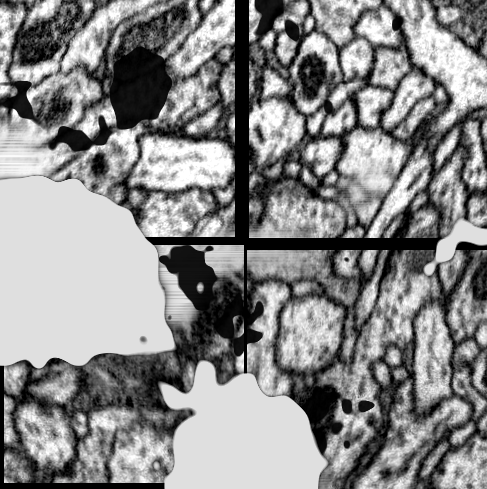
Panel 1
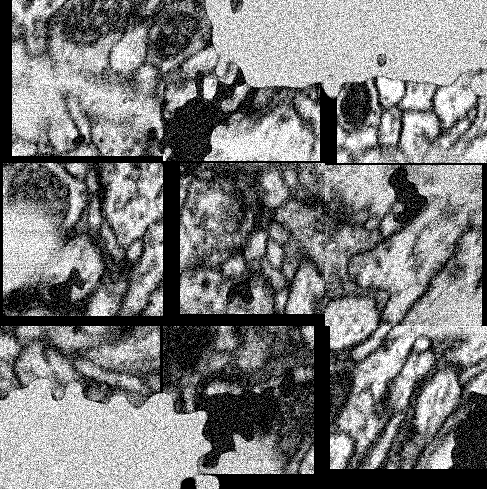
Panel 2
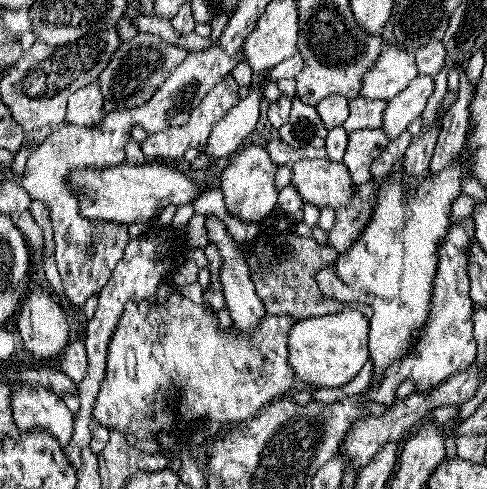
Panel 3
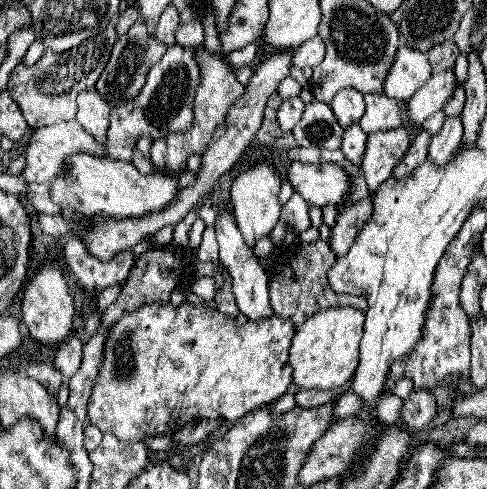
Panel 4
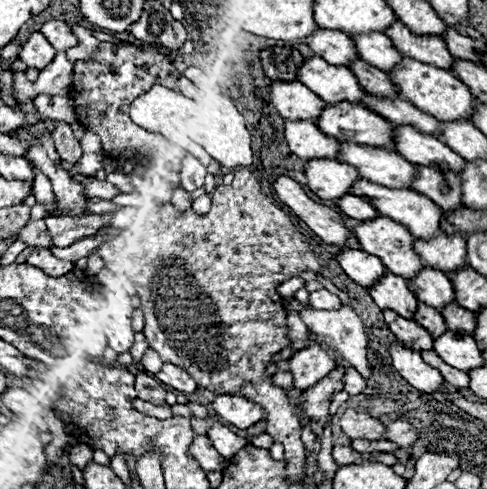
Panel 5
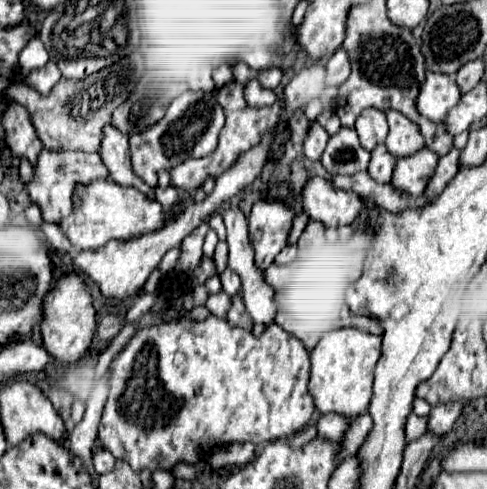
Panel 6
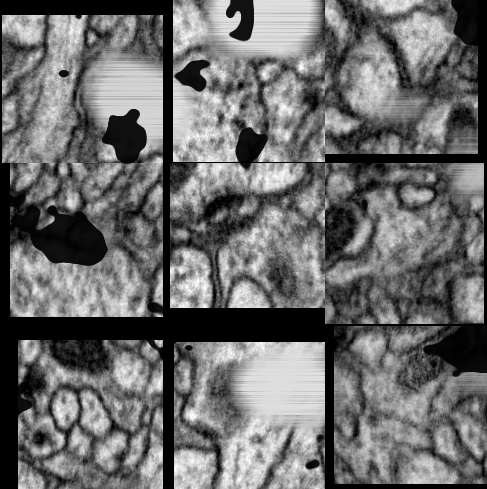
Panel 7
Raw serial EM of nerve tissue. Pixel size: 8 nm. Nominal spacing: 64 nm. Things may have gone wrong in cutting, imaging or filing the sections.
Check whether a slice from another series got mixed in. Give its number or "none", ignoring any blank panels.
5

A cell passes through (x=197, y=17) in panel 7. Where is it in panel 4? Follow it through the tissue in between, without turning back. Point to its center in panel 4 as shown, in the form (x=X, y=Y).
(x=16, y=397)

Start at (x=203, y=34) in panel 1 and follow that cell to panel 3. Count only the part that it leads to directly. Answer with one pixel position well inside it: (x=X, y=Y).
(x=277, y=37)

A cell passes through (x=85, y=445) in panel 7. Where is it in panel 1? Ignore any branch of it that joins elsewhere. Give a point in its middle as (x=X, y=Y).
(x=344, y=120)

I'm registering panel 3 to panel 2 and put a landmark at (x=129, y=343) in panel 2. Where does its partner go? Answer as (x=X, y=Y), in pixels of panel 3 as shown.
(x=114, y=392)

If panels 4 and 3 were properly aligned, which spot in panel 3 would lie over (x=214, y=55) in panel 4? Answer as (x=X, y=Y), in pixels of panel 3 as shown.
(x=221, y=69)

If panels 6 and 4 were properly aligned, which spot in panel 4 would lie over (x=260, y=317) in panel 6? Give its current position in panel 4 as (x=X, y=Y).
(x=247, y=302)

